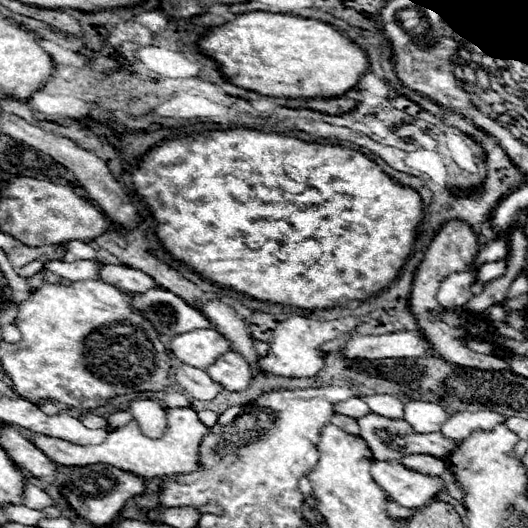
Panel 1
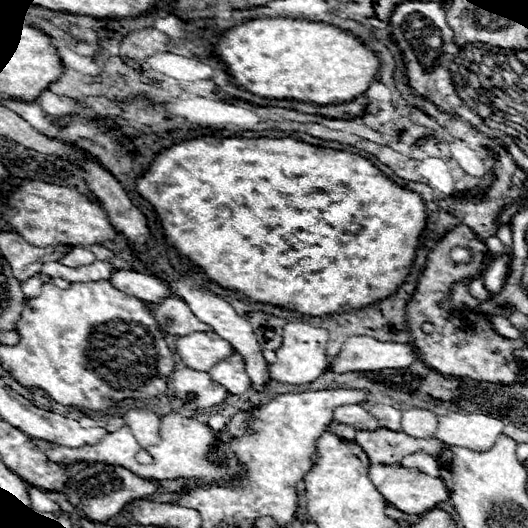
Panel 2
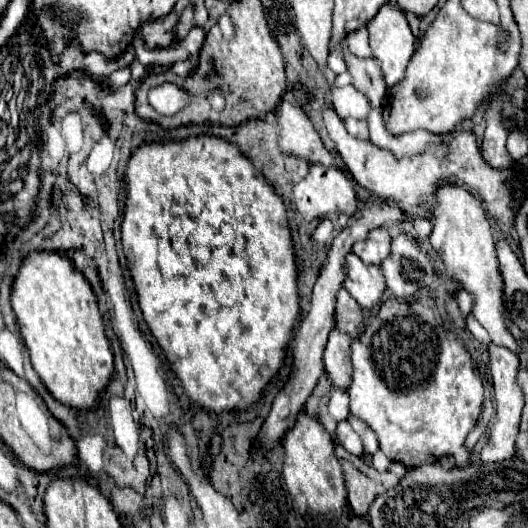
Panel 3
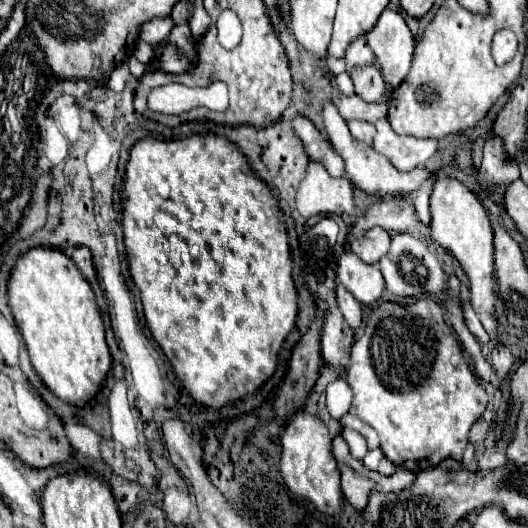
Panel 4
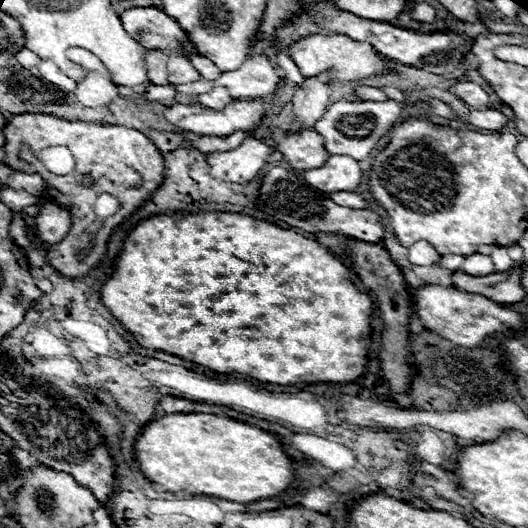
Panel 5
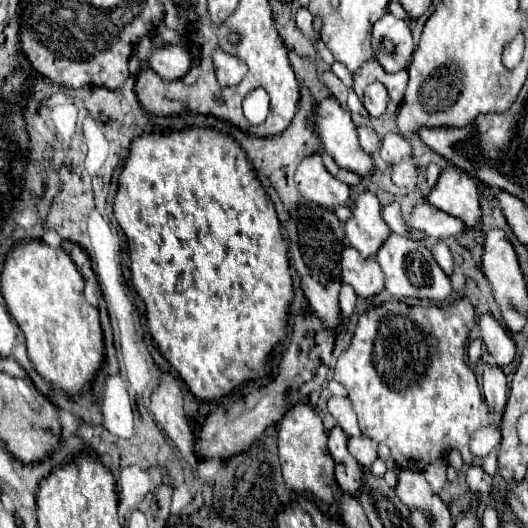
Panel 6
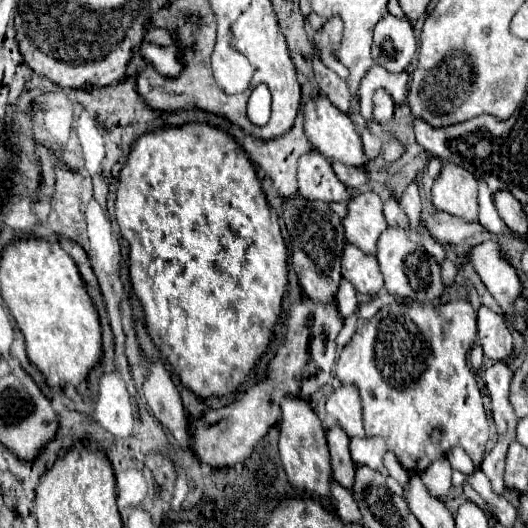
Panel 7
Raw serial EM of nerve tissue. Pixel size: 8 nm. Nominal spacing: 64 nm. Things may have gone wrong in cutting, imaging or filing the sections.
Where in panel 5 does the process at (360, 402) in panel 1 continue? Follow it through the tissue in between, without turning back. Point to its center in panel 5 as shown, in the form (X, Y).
(218, 97)

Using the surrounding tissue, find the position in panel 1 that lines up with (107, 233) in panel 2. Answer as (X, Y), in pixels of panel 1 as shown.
(104, 231)

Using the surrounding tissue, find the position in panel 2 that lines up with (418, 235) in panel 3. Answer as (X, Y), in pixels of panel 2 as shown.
(221, 418)

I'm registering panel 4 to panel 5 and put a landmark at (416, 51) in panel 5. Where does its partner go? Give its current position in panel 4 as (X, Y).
(509, 282)

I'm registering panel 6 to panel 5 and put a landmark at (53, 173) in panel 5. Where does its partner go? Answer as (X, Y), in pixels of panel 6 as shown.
(217, 35)

